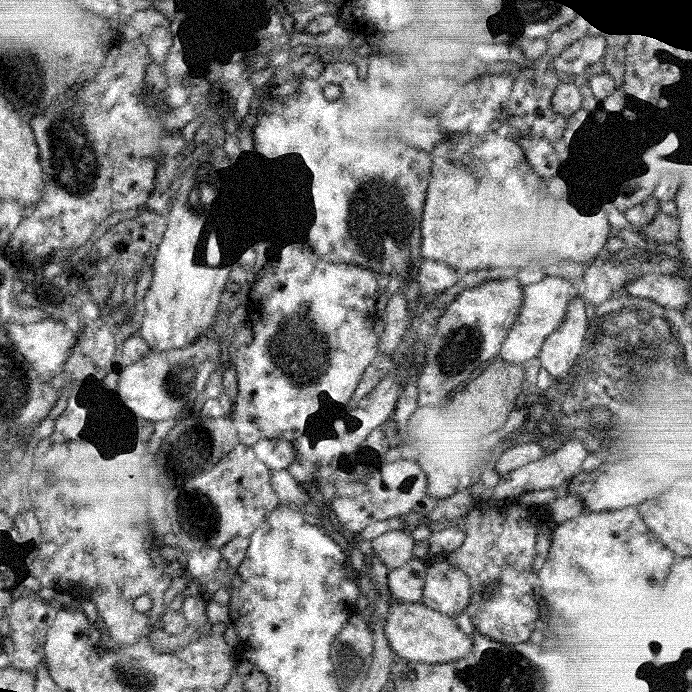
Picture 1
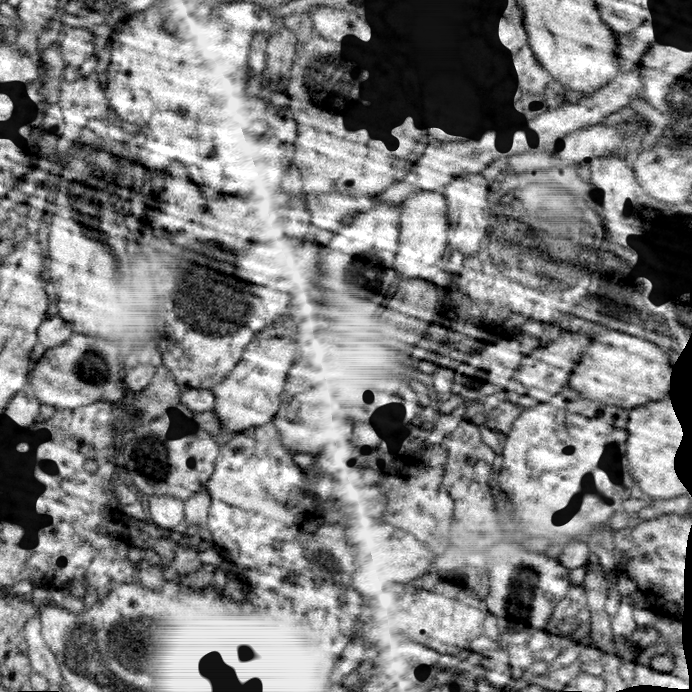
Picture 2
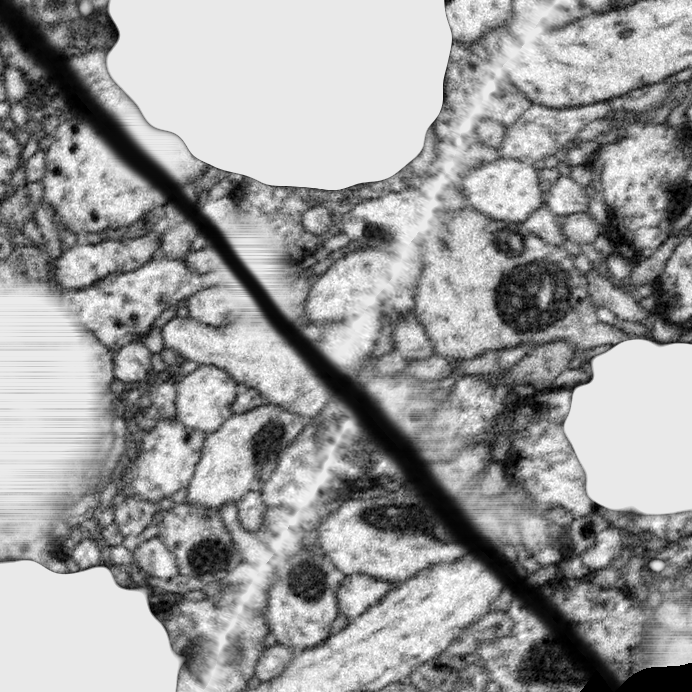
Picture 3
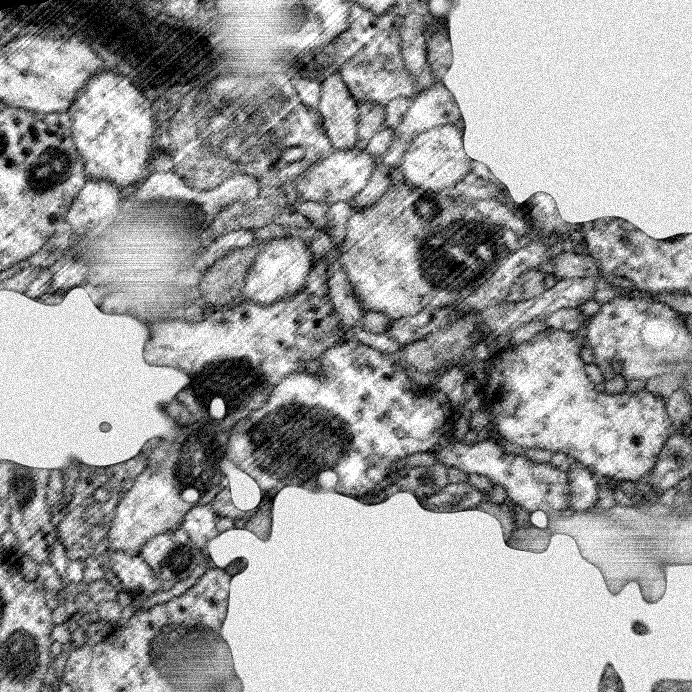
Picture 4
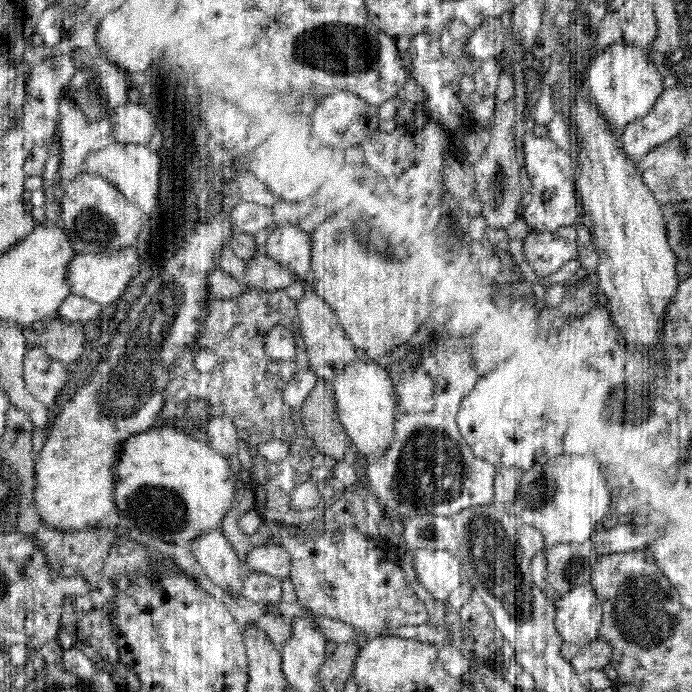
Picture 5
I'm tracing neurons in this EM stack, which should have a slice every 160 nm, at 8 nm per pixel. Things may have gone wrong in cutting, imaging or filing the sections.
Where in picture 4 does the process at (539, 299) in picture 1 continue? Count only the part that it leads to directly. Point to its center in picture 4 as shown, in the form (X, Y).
(279, 272)

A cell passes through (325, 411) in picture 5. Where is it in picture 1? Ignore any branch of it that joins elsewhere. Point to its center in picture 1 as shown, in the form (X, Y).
(484, 405)

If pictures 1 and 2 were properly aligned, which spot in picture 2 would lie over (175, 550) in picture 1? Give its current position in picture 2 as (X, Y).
(147, 518)

